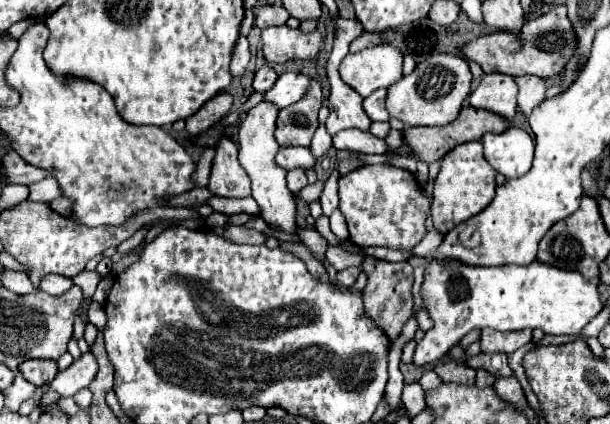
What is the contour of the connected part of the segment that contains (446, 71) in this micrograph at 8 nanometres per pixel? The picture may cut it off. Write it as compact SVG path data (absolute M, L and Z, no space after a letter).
M430 55L410 75L404 75L400 81L388 87L386 109L392 117L404 121L405 126L444 126L456 119L464 99L470 95L472 73L468 61L458 55Z

